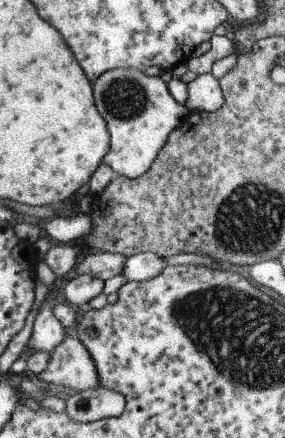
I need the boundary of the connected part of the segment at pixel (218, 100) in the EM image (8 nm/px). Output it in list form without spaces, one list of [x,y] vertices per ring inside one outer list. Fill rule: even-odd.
[[[205,73],[187,83],[188,96],[184,107],[192,112],[210,113],[216,111],[223,102],[223,95],[217,79]]]

